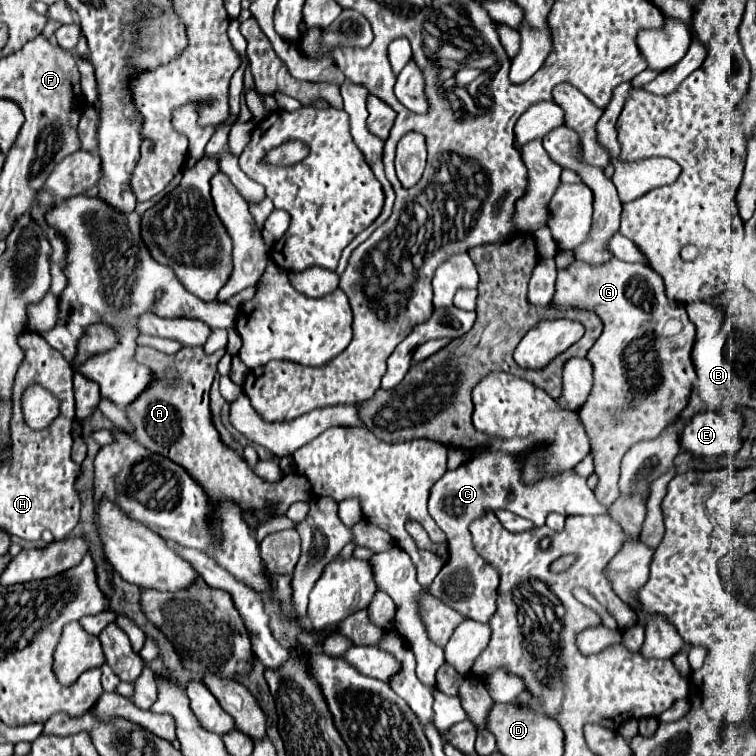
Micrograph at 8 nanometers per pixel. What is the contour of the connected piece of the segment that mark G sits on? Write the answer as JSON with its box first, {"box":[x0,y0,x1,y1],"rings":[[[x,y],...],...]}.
{"box":[552,258,696,506],"rings":[[[618,258],[608,264],[588,264],[574,260],[568,268],[558,270],[556,294],[552,300],[558,308],[584,308],[598,314],[604,322],[604,332],[592,346],[588,360],[594,366],[594,404],[580,408],[580,420],[586,426],[590,444],[594,448],[594,472],[600,482],[594,490],[596,498],[604,506],[612,506],[620,496],[620,460],[626,450],[640,440],[654,440],[666,424],[670,424],[688,404],[692,382],[696,380],[694,364],[690,358],[696,328],[688,320],[686,308],[680,302],[672,302],[664,292],[662,278],[644,264],[628,264]]]}

